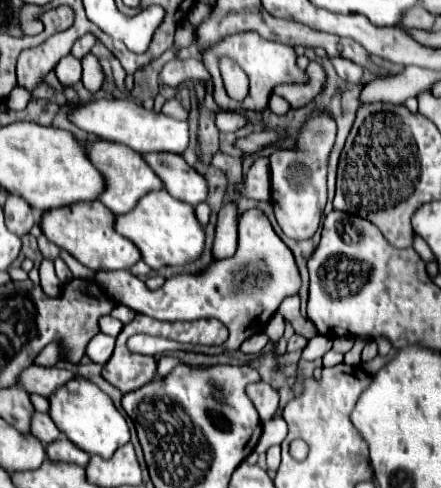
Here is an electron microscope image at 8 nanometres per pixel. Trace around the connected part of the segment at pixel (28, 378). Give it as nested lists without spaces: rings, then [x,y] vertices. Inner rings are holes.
[[[30,365],[28,369],[22,371],[20,375],[20,385],[28,393],[38,393],[42,397],[50,397],[58,387],[64,387],[68,381],[72,381],[76,375],[68,369],[58,369],[58,367],[38,367]]]

